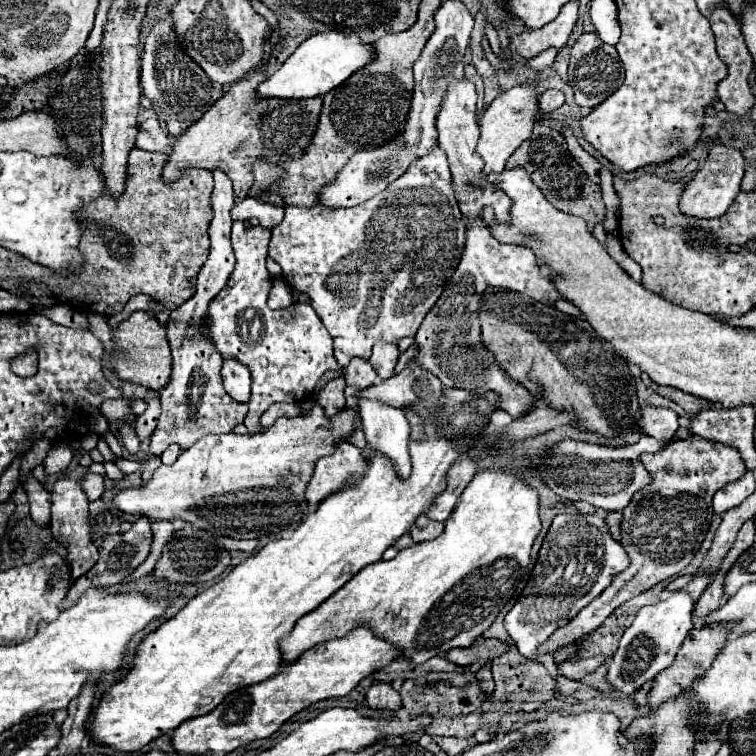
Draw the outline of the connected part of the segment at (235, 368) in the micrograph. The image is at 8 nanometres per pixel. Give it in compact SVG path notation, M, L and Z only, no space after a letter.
M234 357L224 359L224 363L222 363L222 379L224 379L224 387L226 387L228 395L234 401L248 403L252 379L250 379L250 371L246 369L246 365L242 365L240 361L234 361Z

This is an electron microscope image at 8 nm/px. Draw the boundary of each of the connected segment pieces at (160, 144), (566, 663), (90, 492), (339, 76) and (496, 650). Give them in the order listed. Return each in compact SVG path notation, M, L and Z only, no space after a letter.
M148 119L140 125L138 137L136 137L136 147L144 151L162 151L166 155L172 153L172 137L166 135L158 123L158 119Z
M578 655L564 659L562 663L558 663L558 673L566 679L582 679L584 675L596 671L602 663L606 663L606 657L590 657L590 659L582 659Z
M84 473L82 477L82 487L84 487L84 493L88 497L88 501L96 501L102 497L102 491L104 491L104 477L98 475L98 473Z
M324 31L308 37L286 61L258 87L260 97L308 99L318 97L342 85L352 73L374 61L374 45L362 43L358 35L344 35L342 31Z
M478 637L478 641L474 641L474 645L466 647L466 649L452 649L446 659L456 663L456 665L472 665L476 661L484 661L484 663L490 663L492 659L500 657L502 653L508 651L508 643L504 641L498 641L498 639L484 639L484 637Z

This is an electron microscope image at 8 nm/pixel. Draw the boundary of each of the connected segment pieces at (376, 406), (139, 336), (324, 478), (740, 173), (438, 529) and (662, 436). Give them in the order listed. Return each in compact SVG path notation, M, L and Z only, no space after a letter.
M360 399L360 417L370 449L392 459L394 469L398 469L398 477L408 477L410 475L410 453L408 453L410 425L402 409L390 407L380 401Z
M146 311L132 313L126 321L114 329L116 345L120 347L120 353L114 351L114 363L112 369L116 375L124 381L144 385L148 389L160 391L166 387L166 381L170 379L170 365L172 365L172 353L166 339L166 327L158 323L158 319Z
M348 441L338 443L336 451L330 457L322 457L316 463L314 475L306 489L308 509L314 511L320 501L324 501L330 493L342 489L350 477L358 477L362 469L366 469L366 459L362 457L360 449Z
M716 145L710 151L704 167L684 187L684 193L680 197L682 215L686 215L686 217L700 217L700 219L722 217L728 211L728 207L732 205L734 197L738 195L742 177L744 177L744 159L742 159L742 153L738 149L734 149L734 147Z
M426 515L418 517L416 525L410 527L410 535L412 535L412 539L414 539L416 543L420 543L420 541L432 541L432 539L436 539L442 531L444 531L444 523L432 521L432 519L428 519Z
M644 407L638 417L638 429L654 439L672 441L678 431L678 415L664 407Z

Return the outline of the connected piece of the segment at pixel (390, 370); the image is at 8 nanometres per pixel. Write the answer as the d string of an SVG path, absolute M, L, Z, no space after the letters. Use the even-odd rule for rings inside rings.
M378 341L374 345L372 357L370 357L370 365L376 369L376 373L380 375L382 381L394 375L394 367L396 367L398 355L400 355L400 351L398 351L398 347L394 343Z

